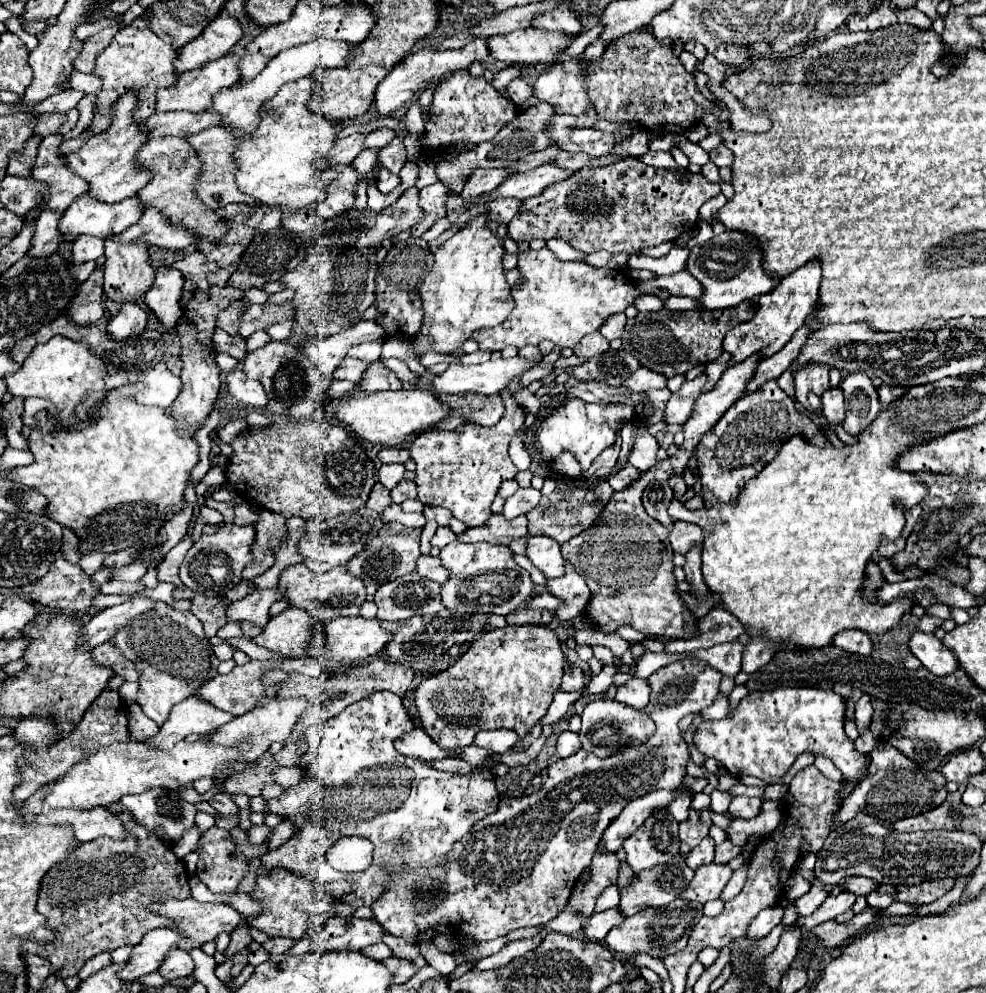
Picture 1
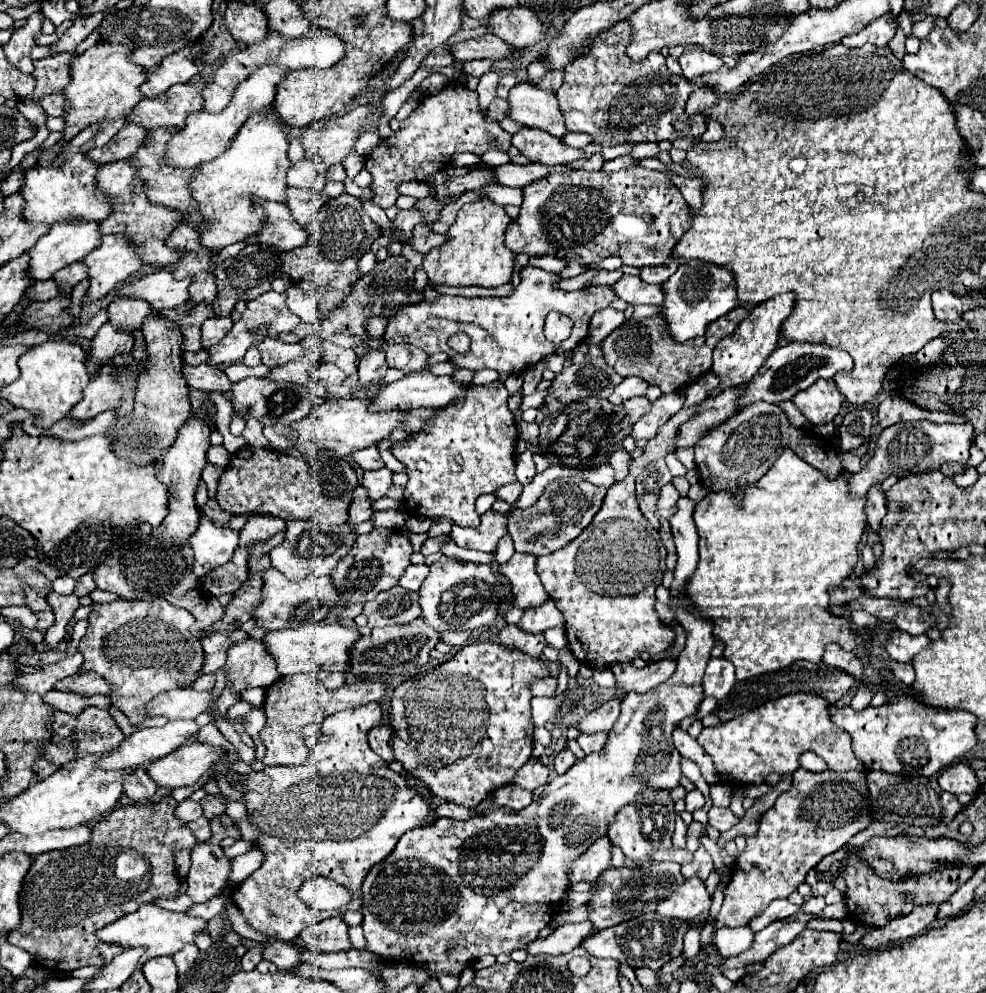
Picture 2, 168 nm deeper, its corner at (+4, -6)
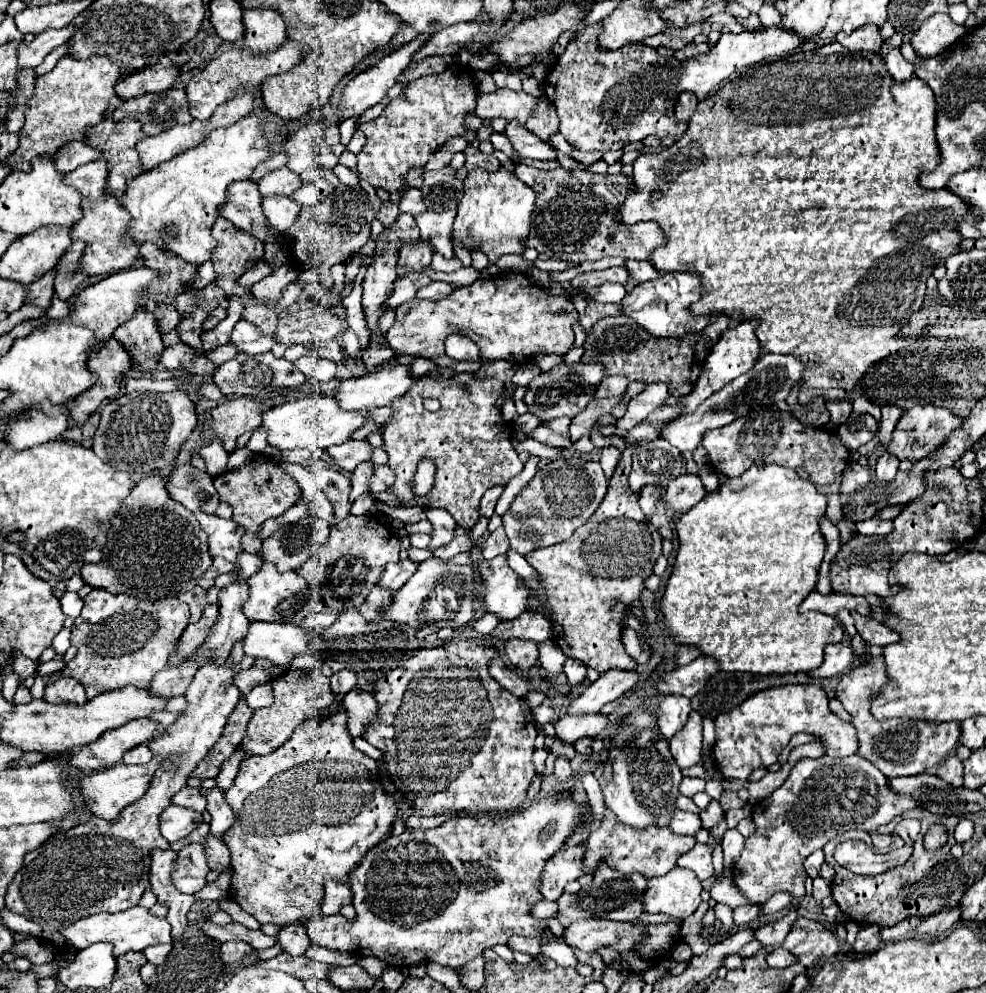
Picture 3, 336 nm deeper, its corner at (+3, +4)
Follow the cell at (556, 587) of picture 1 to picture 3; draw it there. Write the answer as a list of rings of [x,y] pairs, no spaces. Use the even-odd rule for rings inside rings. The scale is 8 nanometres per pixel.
[[[525,612],[517,620],[503,620],[499,626],[493,630],[493,636],[501,640],[509,638],[525,638],[525,640],[535,640],[537,644],[551,640],[551,620],[549,616],[541,612]]]

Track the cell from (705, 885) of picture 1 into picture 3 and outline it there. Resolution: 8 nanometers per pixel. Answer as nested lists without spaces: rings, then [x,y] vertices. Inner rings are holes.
[[[673,868],[673,872],[649,880],[645,890],[645,912],[669,914],[675,918],[691,916],[701,904],[701,882],[693,872],[685,868]]]

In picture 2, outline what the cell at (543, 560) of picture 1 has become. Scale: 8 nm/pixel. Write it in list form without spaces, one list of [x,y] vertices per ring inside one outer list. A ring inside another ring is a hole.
[[[514,554],[506,564],[498,568],[498,574],[502,574],[512,590],[510,602],[522,610],[540,606],[548,600],[548,594],[544,594],[544,586],[534,570],[536,556],[526,554]]]

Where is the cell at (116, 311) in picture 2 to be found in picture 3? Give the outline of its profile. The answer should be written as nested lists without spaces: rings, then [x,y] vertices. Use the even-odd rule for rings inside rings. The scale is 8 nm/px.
[[[141,308],[129,322],[123,322],[113,333],[113,337],[133,356],[133,360],[141,366],[141,370],[151,370],[161,352],[163,352],[163,342],[159,336],[159,330],[155,326],[153,312],[147,308]]]

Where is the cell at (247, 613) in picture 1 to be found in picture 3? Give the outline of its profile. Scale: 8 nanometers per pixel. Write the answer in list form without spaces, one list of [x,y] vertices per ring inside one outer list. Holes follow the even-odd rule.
[[[185,658],[177,666],[167,666],[167,668],[163,668],[161,672],[157,672],[153,676],[149,690],[153,694],[163,694],[163,696],[185,694],[185,690],[191,684],[199,666],[201,664],[193,662],[193,658]]]

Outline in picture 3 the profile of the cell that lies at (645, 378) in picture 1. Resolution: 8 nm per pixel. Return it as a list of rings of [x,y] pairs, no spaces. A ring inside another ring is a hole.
[[[609,376],[601,382],[601,386],[595,392],[595,398],[605,398],[605,396],[621,396],[625,394],[629,386],[629,378],[625,376]]]

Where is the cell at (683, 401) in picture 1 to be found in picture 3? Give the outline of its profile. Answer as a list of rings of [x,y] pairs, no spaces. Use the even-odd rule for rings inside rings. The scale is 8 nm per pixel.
[[[649,384],[641,394],[637,394],[629,406],[623,418],[617,420],[619,430],[631,430],[637,424],[641,424],[653,410],[661,408],[665,400],[669,398],[669,386],[667,384]]]

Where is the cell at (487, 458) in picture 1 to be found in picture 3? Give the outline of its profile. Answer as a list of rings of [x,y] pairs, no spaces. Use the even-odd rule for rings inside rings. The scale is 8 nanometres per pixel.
[[[427,376],[413,384],[413,388],[395,400],[391,404],[393,418],[383,426],[383,442],[385,452],[389,454],[389,466],[395,472],[397,480],[389,488],[389,492],[397,494],[405,506],[423,506],[423,508],[445,508],[457,524],[463,528],[471,528],[479,520],[479,502],[487,488],[501,484],[505,486],[513,476],[517,476],[523,470],[523,462],[517,458],[517,450],[513,448],[513,424],[507,422],[497,408],[497,402],[503,392],[503,382],[497,378],[473,378],[471,382],[463,384],[459,380],[443,380],[435,382]],[[425,398],[437,398],[441,402],[441,408],[437,412],[429,412],[423,406]],[[429,458],[435,464],[435,484],[425,496],[413,494],[413,478],[417,464]]]

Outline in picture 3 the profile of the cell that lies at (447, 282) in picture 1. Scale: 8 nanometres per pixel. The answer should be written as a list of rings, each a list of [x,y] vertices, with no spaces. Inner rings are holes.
[[[507,168],[497,172],[473,170],[463,180],[465,194],[457,206],[457,218],[453,224],[453,242],[461,242],[469,252],[481,250],[491,264],[503,254],[523,254],[527,248],[525,240],[529,234],[531,212],[535,206],[535,194],[531,188],[517,180]]]

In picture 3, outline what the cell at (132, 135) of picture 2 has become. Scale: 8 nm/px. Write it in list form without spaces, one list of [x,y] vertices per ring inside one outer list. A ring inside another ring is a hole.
[[[69,142],[67,146],[57,150],[55,164],[57,164],[57,170],[71,172],[73,168],[77,168],[81,164],[87,164],[87,162],[93,162],[99,158],[101,158],[101,150],[97,150],[85,142]]]

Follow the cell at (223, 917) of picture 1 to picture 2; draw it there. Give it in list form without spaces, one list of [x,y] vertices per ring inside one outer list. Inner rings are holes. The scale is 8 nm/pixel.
[[[144,904],[136,912],[126,914],[124,918],[118,918],[116,922],[98,930],[96,938],[104,944],[116,944],[122,948],[126,948],[126,946],[128,948],[138,948],[138,946],[146,948],[146,952],[140,956],[140,964],[144,964],[150,958],[176,954],[184,944],[194,942],[194,936],[200,930],[206,930],[206,922],[202,918],[192,918],[192,916],[186,916],[180,912],[168,912],[154,904]]]

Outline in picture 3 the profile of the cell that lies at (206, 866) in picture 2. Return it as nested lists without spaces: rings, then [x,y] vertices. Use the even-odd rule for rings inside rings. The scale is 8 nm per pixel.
[[[193,842],[177,854],[177,866],[173,872],[173,884],[185,894],[195,894],[207,884],[207,874],[211,872],[205,846]]]

